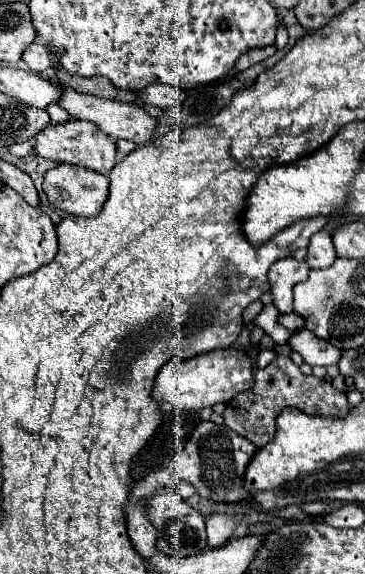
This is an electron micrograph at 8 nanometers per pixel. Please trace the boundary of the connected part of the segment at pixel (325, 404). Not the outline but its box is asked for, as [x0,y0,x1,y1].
[223,357,349,447]

